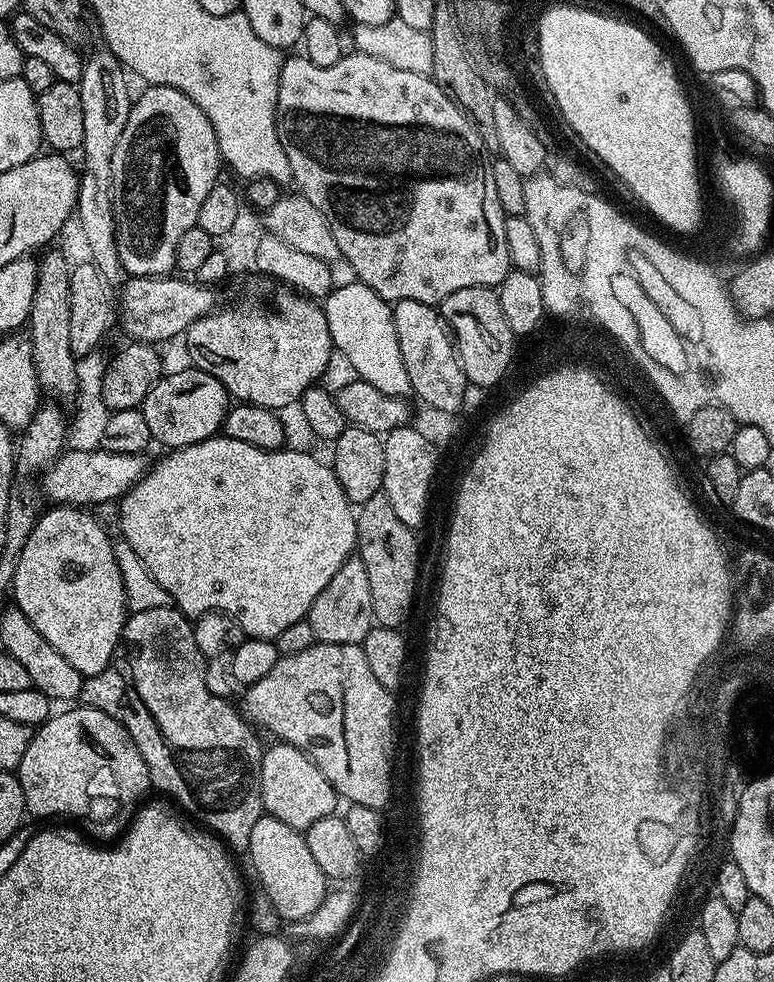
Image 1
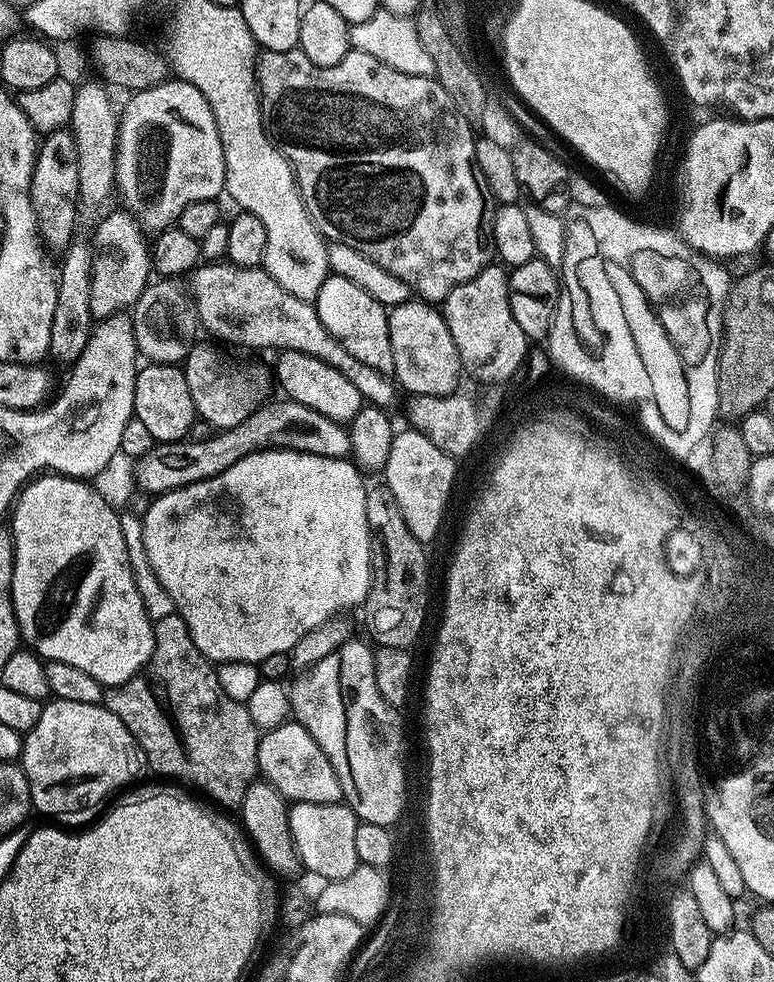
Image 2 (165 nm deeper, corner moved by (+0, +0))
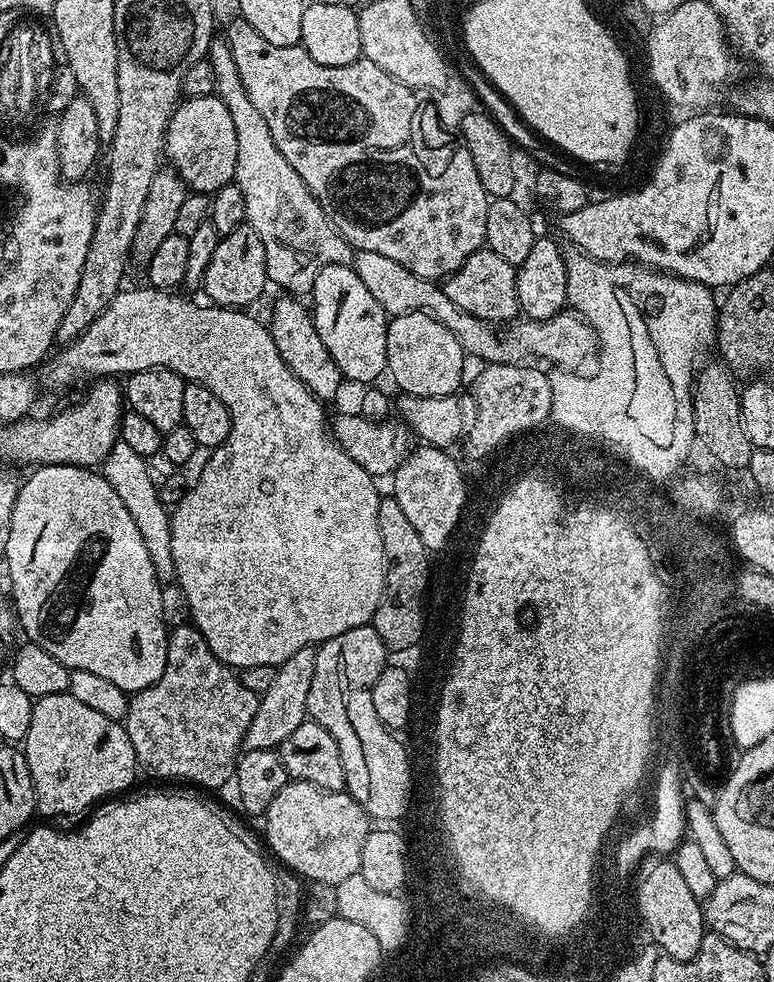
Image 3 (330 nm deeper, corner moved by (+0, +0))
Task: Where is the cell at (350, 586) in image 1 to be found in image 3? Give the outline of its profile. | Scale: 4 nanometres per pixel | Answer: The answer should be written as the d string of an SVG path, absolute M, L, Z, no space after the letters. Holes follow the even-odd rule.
M303 648L298 654L290 654L286 662L276 665L274 682L270 690L266 690L260 696L260 705L250 722L250 726L244 735L242 745L244 752L250 750L276 750L302 722L309 719L308 699L310 698L310 682L314 682L314 662L316 661L316 648Z

